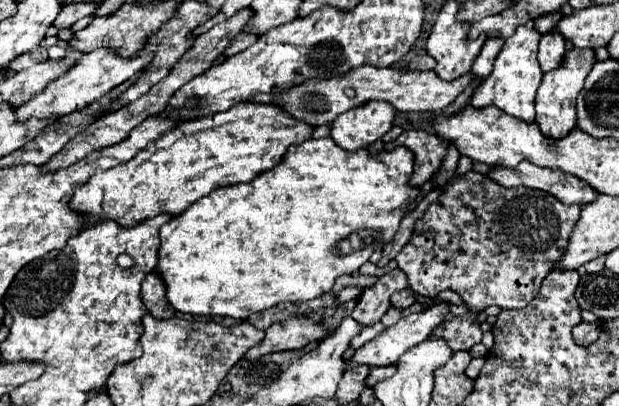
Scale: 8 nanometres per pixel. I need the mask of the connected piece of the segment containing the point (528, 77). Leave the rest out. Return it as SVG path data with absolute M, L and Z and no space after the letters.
M526 22L516 28L516 32L506 38L500 54L496 56L494 70L490 72L488 78L482 80L482 84L476 88L472 94L472 106L482 108L482 106L496 106L502 112L520 118L524 122L534 122L534 96L542 80L542 70L538 66L536 54L538 54L538 40L540 34L534 30L534 22Z

